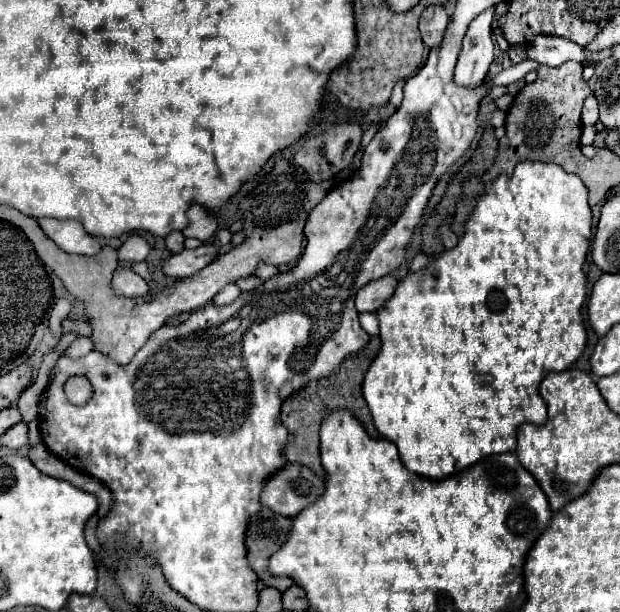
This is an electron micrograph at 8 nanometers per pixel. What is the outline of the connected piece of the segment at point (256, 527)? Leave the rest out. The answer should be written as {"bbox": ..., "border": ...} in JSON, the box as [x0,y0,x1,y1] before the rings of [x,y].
{"bbox":[245,509,293,593],"border":[[[261,509],[249,519],[247,533],[245,533],[247,561],[251,569],[259,575],[259,579],[265,585],[275,587],[281,593],[287,591],[293,585],[293,581],[289,577],[273,577],[267,571],[267,563],[271,553],[275,553],[281,547],[281,543],[287,539],[289,525],[291,525],[291,519],[277,515],[271,509]]]}

